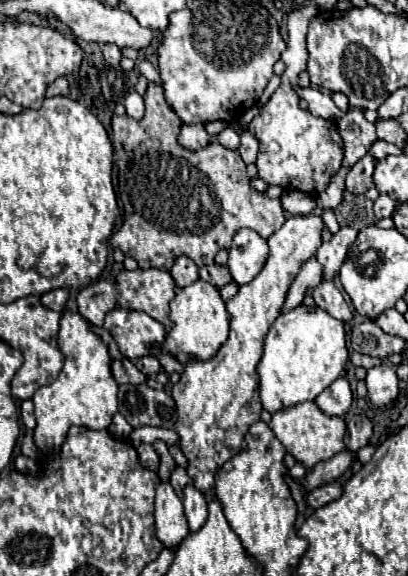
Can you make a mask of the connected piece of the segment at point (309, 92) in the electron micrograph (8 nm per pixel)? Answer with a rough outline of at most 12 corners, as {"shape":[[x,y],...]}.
{"shape":[[297,87],[313,115],[337,121],[347,111],[335,107],[316,87]]}

